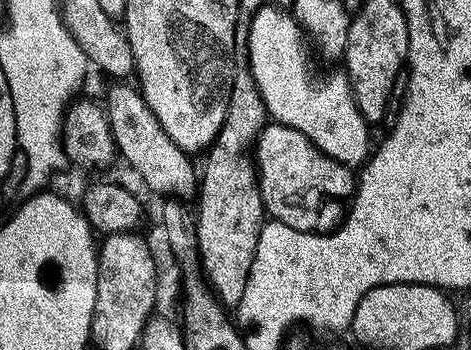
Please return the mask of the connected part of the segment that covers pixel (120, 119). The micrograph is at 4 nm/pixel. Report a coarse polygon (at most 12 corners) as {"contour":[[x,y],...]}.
{"contour":[[133,83],[104,99],[121,159],[162,198],[195,195],[193,159]]}

